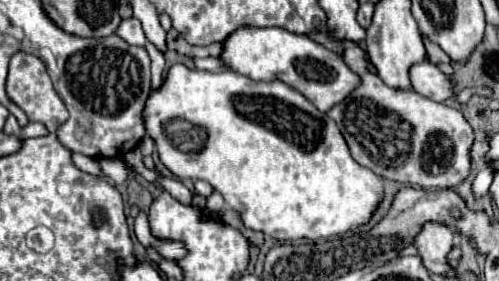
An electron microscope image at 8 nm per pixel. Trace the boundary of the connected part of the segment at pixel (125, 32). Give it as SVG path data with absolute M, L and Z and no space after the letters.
M123 19L119 29L115 31L121 39L125 39L129 45L145 45L145 33L141 29L141 23L137 19Z

